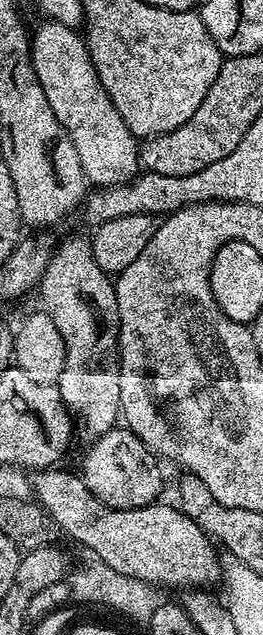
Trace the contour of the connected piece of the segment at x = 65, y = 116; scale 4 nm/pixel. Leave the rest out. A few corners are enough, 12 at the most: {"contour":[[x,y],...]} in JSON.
{"contour":[[42,19],[30,54],[87,182],[140,169],[139,138],[83,34]]}

